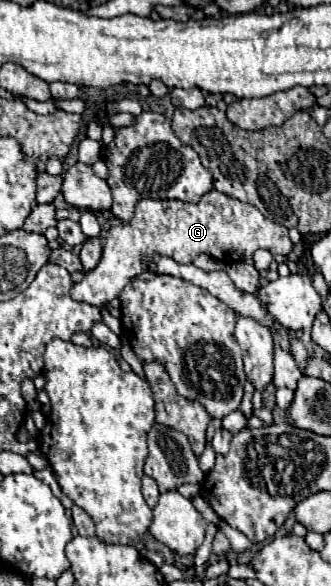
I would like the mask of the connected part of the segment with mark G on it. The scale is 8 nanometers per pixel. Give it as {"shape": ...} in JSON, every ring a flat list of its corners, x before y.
{"shape":[[217,189,205,193,195,205,183,201,143,199,135,207,133,221,109,229,99,265,85,273,83,281,73,285,71,297,89,305,107,305,129,281,133,281,133,277,147,271,147,253,163,253,179,263,193,263,199,253,207,253,223,263,237,259,253,263,253,253,257,249,269,249,273,255,287,255,293,249,293,243,287,235,287,227,269,221,249,203,219,193]]}

